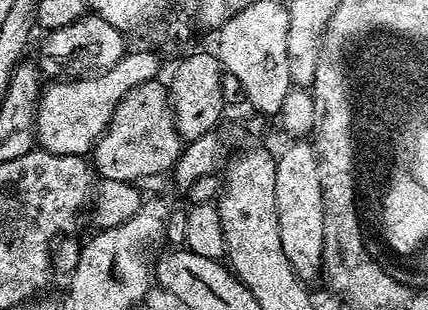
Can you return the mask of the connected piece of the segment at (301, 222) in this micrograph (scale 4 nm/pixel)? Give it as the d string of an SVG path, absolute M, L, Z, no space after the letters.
M295 141L278 156L274 195L277 197L278 231L282 251L301 281L311 283L322 272L324 253L324 213L321 182L312 146Z

